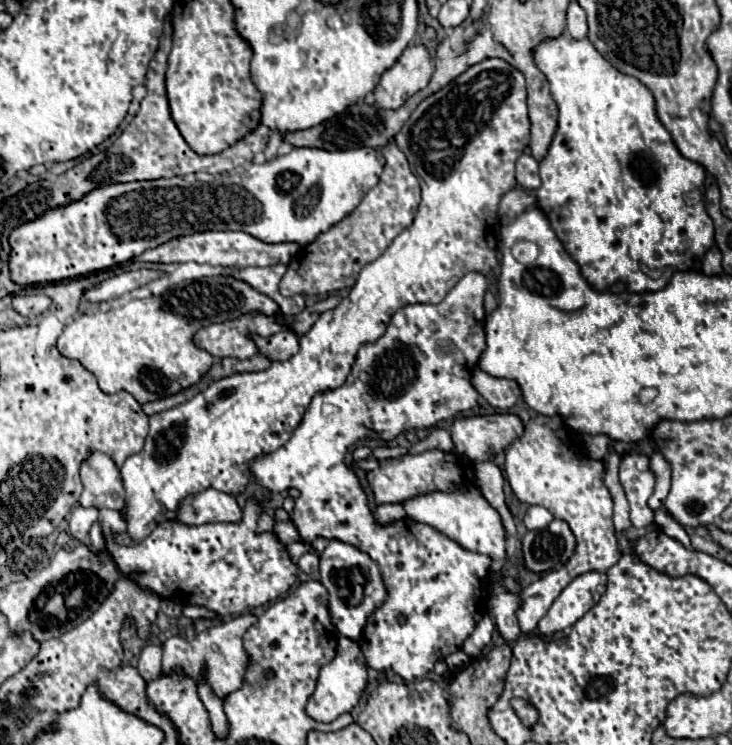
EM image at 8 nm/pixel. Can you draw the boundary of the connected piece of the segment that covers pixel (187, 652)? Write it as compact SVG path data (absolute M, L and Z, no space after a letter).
M242 614L230 620L224 620L222 624L216 624L208 630L202 630L200 634L196 634L196 638L192 642L186 642L180 636L168 638L162 646L164 650L164 658L162 658L162 672L174 672L174 670L182 670L184 674L192 676L192 678L200 678L200 670L206 668L206 682L212 686L212 690L224 698L230 692L238 690L244 682L244 672L248 668L248 654L242 646L242 636L244 632L250 628L250 624L254 624L254 620L258 620L254 614Z

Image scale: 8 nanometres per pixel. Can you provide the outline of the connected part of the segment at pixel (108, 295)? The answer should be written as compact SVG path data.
M136 270L136 272L124 272L120 276L112 276L108 280L98 282L92 288L86 288L82 292L82 298L88 302L104 302L104 300L112 300L112 298L120 298L126 292L132 292L140 286L146 286L148 282L160 278L162 272L160 270Z

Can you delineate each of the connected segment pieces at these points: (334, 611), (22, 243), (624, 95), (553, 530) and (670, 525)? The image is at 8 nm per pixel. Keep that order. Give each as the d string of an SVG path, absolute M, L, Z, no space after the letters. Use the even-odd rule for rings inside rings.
M330 540L326 550L320 554L320 582L330 594L328 608L340 636L358 640L368 616L386 600L386 590L378 566L358 548L348 546L340 540Z
M292 148L292 152L276 156L274 160L268 160L264 164L248 164L238 172L222 174L220 186L180 176L126 184L106 184L102 188L94 188L74 204L64 204L62 208L48 208L32 222L14 228L8 236L10 278L20 286L60 282L66 278L76 278L88 272L98 272L116 264L124 264L140 256L144 250L156 248L172 238L204 230L242 230L262 242L296 242L300 246L306 246L314 242L318 234L326 232L330 226L348 216L360 204L364 196L362 190L370 190L378 184L382 168L384 156L380 154L380 150L374 148L354 148L342 152L326 152L322 148ZM104 218L114 236L104 236Z
M560 34L558 38L546 38L542 44L538 44L532 50L532 54L534 54L536 66L546 76L546 80L550 84L550 96L554 98L554 102L558 106L558 132L554 134L554 140L550 142L550 148L548 148L546 156L540 160L540 180L542 180L542 186L538 190L534 190L532 196L536 198L536 206L550 220L550 226L556 232L556 236L560 238L560 242L564 244L566 252L574 258L576 264L582 264L580 272L586 278L586 282L594 290L604 290L606 286L610 286L614 282L624 282L630 292L642 294L642 292L662 290L670 282L670 276L676 270L692 270L692 264L694 264L694 270L700 272L702 270L704 254L714 246L714 224L712 224L710 216L706 214L704 204L700 204L702 194L704 194L704 168L700 164L684 158L678 152L678 148L674 146L668 130L660 124L660 120L656 116L654 96L650 94L650 90L640 80L636 80L634 76L628 76L628 74L622 74L620 70L616 70L590 44L588 38L586 40L568 40L566 34ZM654 262L672 262L672 274L668 270L658 270L654 266Z
M552 520L542 530L530 530L522 538L524 562L532 572L560 568L574 552L576 540L564 520Z
M666 508L656 510L654 522L658 524L658 528L660 528L662 532L666 532L666 536L674 536L674 540L678 540L680 544L686 544L686 548L690 548L690 538L688 538L688 534L686 534L684 526L678 524L678 522L666 512Z

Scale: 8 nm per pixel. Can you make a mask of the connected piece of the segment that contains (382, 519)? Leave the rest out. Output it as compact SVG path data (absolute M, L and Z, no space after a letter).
M382 504L374 510L374 520L378 520L378 524L392 524L394 520L402 518L406 518L402 504Z

